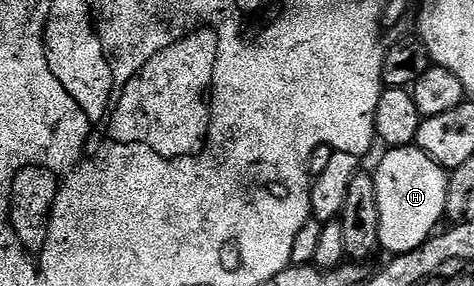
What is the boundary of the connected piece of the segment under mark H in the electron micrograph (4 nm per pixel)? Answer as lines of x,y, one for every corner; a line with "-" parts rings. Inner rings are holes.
412,145
392,147
373,171
377,185
377,209
381,209
380,248
392,256
408,255
432,238
435,226
444,222
448,172
438,167
424,151

